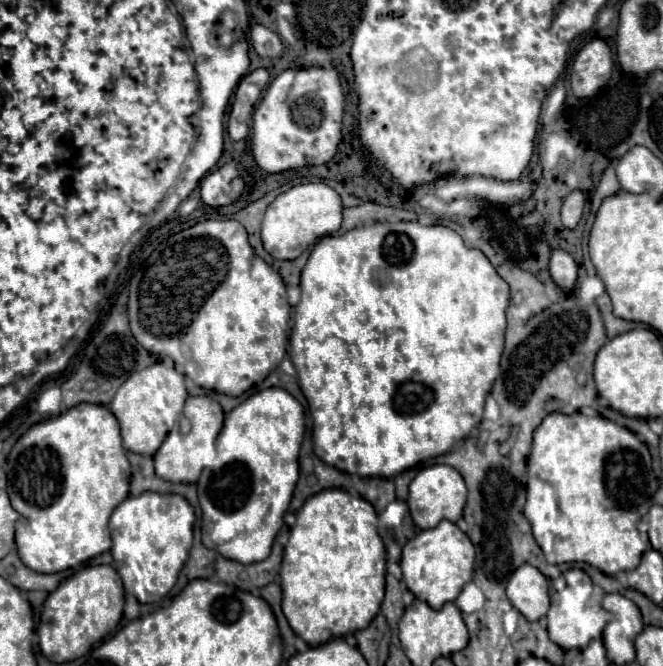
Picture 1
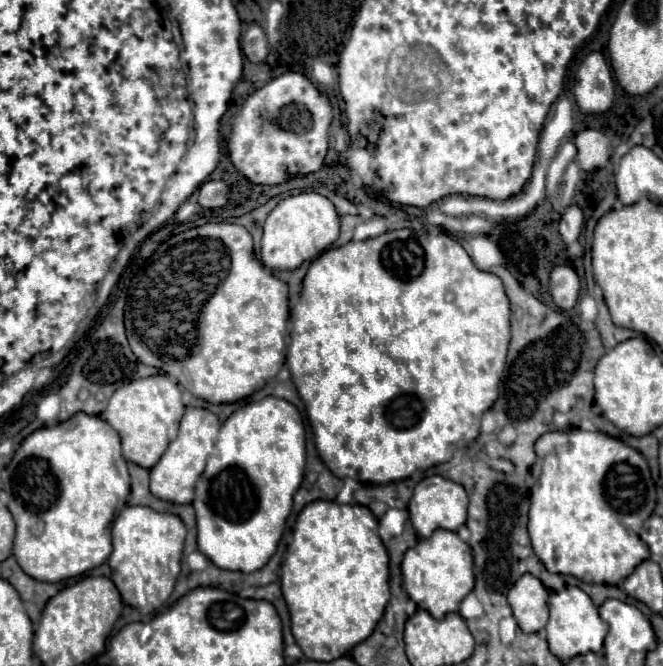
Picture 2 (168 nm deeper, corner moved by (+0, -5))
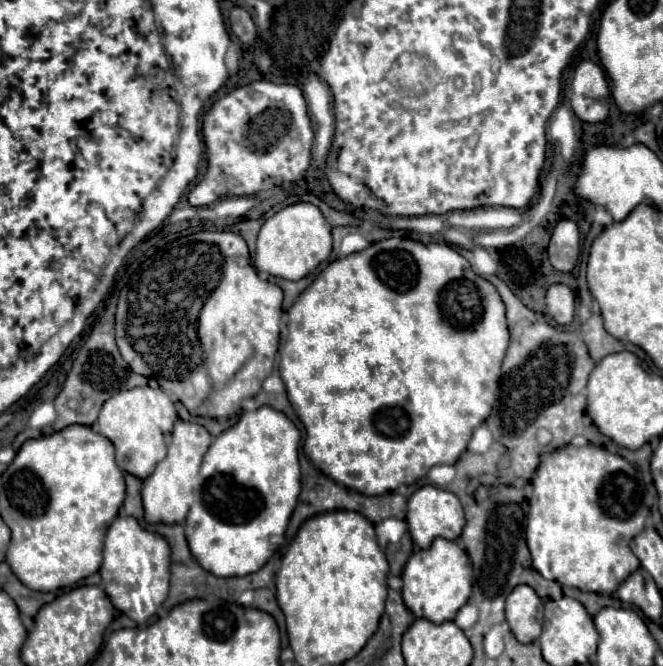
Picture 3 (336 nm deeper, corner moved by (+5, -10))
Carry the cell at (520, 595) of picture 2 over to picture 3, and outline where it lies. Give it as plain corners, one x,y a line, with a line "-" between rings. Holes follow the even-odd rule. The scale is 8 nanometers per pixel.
529,585
515,587
505,601
505,615
519,643
531,643
541,633
543,603

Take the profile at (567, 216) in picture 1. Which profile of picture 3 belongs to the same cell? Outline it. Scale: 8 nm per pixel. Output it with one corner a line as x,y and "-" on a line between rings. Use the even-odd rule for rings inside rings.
563,219
557,223
551,243
549,243
549,261
557,271
571,271
579,257
579,231
575,221

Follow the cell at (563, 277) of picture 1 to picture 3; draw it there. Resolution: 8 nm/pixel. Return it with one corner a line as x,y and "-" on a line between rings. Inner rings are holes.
551,285
547,289
547,311
559,325
569,325
575,311
575,293
567,285

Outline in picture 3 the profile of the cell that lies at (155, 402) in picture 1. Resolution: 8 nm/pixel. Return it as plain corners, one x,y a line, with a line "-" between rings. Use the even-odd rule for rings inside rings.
147,385
117,391
117,395
107,399
97,419
97,431
115,445
119,469
139,479
145,479
147,475
153,473
153,467
165,457
165,447
169,445
175,421
177,421
177,409
169,399
169,395
159,387
151,389

